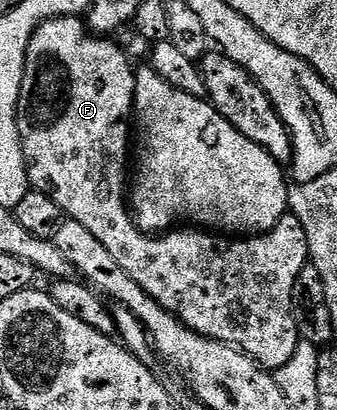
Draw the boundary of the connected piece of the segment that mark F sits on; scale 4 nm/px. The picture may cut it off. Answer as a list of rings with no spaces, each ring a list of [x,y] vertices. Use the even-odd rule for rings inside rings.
[[[80,17],[52,18],[44,22],[33,33],[29,41],[25,75],[17,105],[17,127],[21,137],[21,147],[25,153],[25,164],[29,167],[29,185],[32,189],[51,196],[51,200],[55,200],[55,204],[59,204],[62,215],[66,219],[83,224],[83,228],[87,228],[87,232],[91,232],[91,236],[95,236],[95,240],[99,240],[99,244],[103,244],[103,248],[107,248],[107,252],[111,252],[115,264],[119,264],[119,268],[123,268],[123,272],[127,272],[127,276],[131,276],[131,280],[135,280],[135,284],[139,284],[139,288],[143,288],[143,292],[147,292],[147,296],[151,296],[151,300],[155,300],[164,310],[176,316],[187,329],[193,330],[196,334],[202,334],[204,338],[236,346],[257,365],[267,371],[275,372],[279,368],[283,368],[283,364],[287,364],[287,360],[291,360],[291,356],[295,356],[295,348],[299,341],[293,315],[293,292],[295,280],[299,280],[299,272],[303,272],[303,268],[310,265],[307,232],[303,232],[303,224],[299,224],[299,220],[292,212],[286,213],[284,218],[280,218],[275,228],[256,236],[218,236],[216,233],[206,232],[201,228],[174,228],[154,236],[140,230],[127,205],[127,178],[125,182],[125,165],[128,162],[130,165],[131,162],[131,119],[136,78],[134,63],[120,45],[108,37],[92,33]]]

